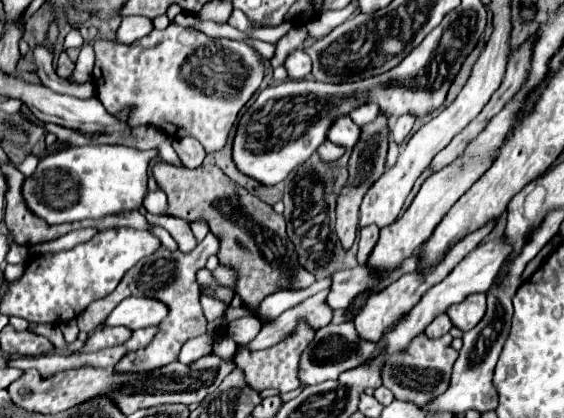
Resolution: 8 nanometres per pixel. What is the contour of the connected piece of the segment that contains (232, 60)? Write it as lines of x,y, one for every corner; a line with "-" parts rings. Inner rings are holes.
174,23
164,31
154,29
150,35
130,45
116,41
96,41
94,51
96,67
92,71
92,79
98,91
98,99
110,115
128,111
128,125
132,127
154,125
170,139
194,137
202,143
204,149
210,149
206,153
216,153
214,149
226,147
228,135
238,119
240,109
256,93
264,77
262,55
250,45
222,37
214,39
194,27
180,27

